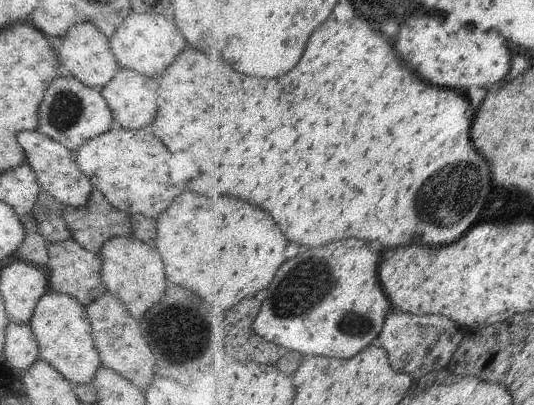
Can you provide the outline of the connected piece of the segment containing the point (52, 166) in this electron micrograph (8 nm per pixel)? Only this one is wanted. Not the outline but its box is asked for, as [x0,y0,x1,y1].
[17,130,94,208]

